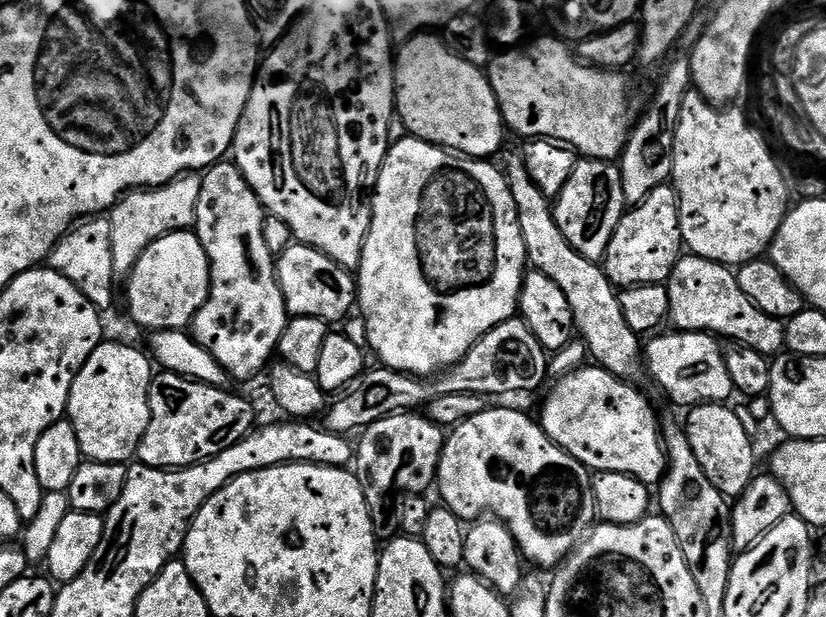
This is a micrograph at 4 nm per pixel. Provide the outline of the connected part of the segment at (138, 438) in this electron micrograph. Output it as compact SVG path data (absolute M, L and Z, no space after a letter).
M101 342L74 378L66 419L74 426L85 461L128 464L140 451L146 426L150 426L148 391L154 379L153 361L140 350L131 344Z

